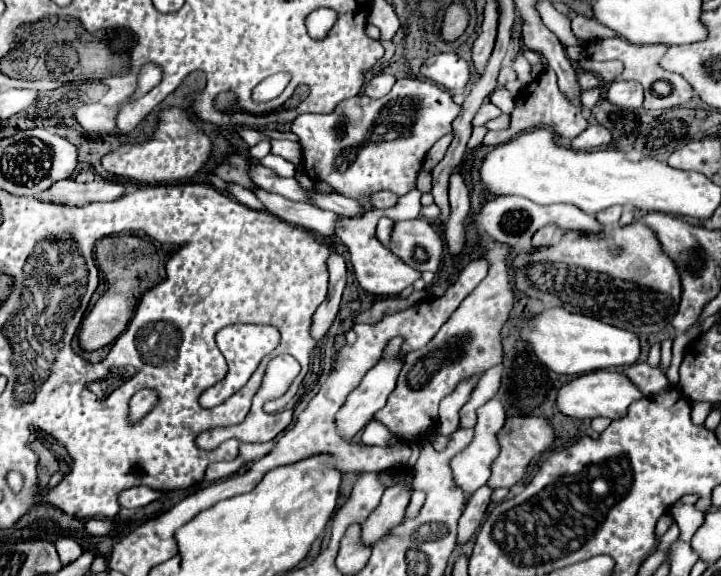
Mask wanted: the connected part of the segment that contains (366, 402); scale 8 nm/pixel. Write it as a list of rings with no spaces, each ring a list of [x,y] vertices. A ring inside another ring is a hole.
[[[395,338],[395,340],[389,342],[389,346],[385,348],[383,360],[381,360],[377,366],[373,366],[373,368],[365,374],[365,378],[361,380],[359,388],[355,388],[355,390],[347,396],[345,404],[343,404],[341,410],[337,412],[337,418],[335,418],[337,434],[339,434],[343,440],[353,440],[353,438],[355,438],[355,436],[357,436],[357,434],[359,434],[359,432],[373,420],[375,412],[381,410],[381,408],[385,406],[387,396],[389,396],[391,390],[395,388],[395,378],[399,376],[399,370],[401,370],[401,364],[403,364],[403,362],[397,358],[401,342],[403,342],[401,338]]]

